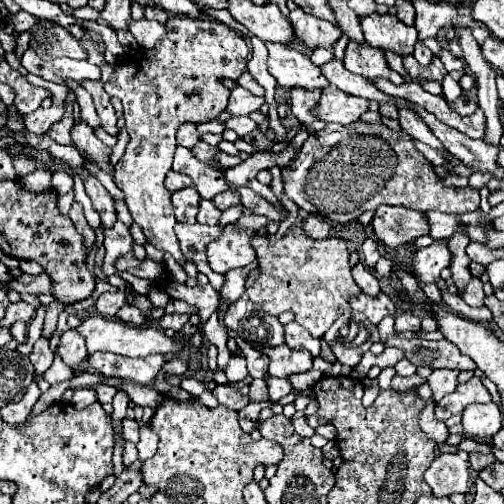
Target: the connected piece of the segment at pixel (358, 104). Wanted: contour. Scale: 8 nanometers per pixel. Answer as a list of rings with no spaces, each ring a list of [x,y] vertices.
[[[327,86],[321,94],[321,100],[317,106],[317,116],[323,122],[351,124],[351,122],[357,122],[367,110],[369,110],[367,100],[341,92],[335,86]]]

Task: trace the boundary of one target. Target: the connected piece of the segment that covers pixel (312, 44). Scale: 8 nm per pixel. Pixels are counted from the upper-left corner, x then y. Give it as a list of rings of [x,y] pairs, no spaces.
[[[301,8],[293,10],[289,14],[295,38],[309,50],[317,50],[317,48],[327,48],[333,50],[335,42],[341,38],[341,30],[323,20],[323,18],[315,18],[313,14],[303,14]]]

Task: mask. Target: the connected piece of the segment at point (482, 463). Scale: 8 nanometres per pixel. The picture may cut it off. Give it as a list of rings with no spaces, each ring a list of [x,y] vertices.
[[[471,452],[469,454],[469,464],[479,472],[491,464],[495,464],[495,456],[493,454],[479,454],[479,452]]]

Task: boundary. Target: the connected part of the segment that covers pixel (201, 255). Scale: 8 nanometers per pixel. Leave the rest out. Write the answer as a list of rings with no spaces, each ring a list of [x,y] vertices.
[[[177,224],[175,226],[175,234],[179,238],[179,244],[181,244],[181,252],[185,254],[185,258],[189,258],[191,262],[195,262],[197,270],[203,272],[211,286],[215,290],[221,290],[223,286],[223,276],[221,274],[215,274],[211,268],[209,268],[209,262],[207,262],[207,256],[205,256],[205,248],[209,242],[213,242],[221,232],[223,232],[225,226],[217,224],[217,226],[203,226],[203,224]]]

